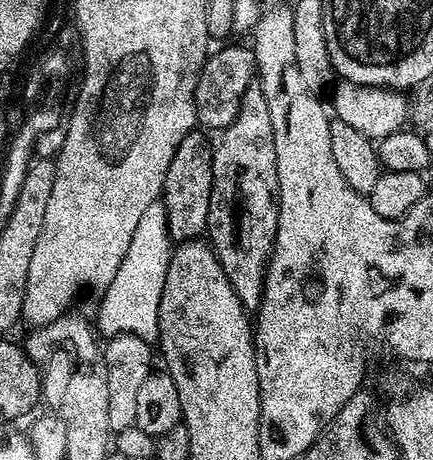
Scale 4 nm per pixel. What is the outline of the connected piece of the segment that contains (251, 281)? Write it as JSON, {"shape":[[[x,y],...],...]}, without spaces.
{"shape":[[[253,82],[246,94],[242,94],[242,102],[238,106],[234,122],[230,122],[230,126],[223,129],[219,136],[220,145],[216,144],[212,153],[213,189],[210,190],[206,240],[212,245],[230,286],[234,286],[234,294],[238,294],[245,308],[256,310],[260,307],[260,299],[264,293],[264,269],[272,256],[280,209],[274,126],[270,126],[270,106],[266,106],[266,94],[262,94],[259,83]]]}

